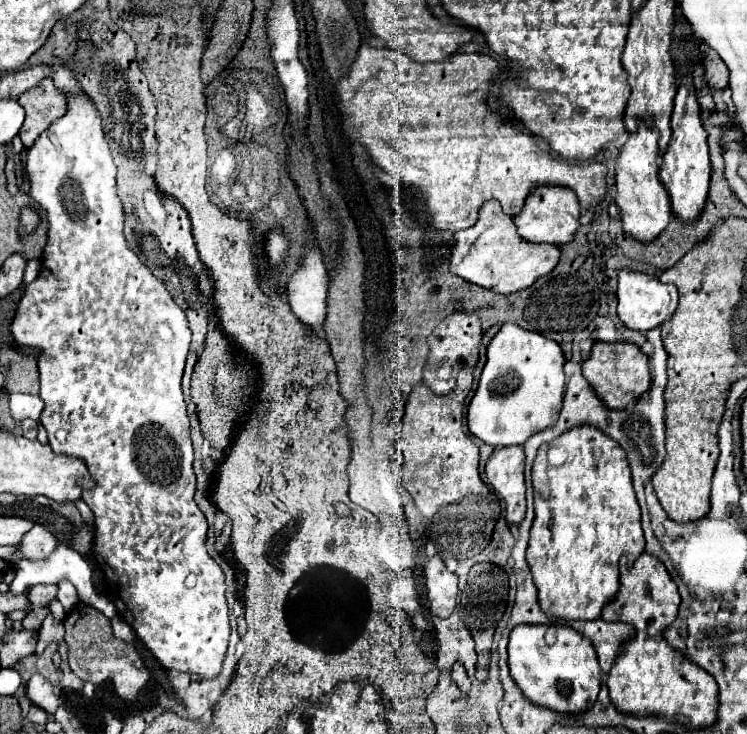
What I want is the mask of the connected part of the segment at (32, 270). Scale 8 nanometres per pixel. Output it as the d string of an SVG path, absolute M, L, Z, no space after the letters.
M31 260L31 264L27 264L25 274L23 274L23 286L29 286L37 278L39 268L41 268L41 262L39 260Z

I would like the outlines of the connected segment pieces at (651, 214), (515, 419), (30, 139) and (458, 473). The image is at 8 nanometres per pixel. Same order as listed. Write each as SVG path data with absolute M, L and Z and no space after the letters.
M639 122L635 132L629 132L627 142L619 150L617 170L615 170L615 184L617 184L617 198L615 204L619 206L619 214L623 220L623 228L635 240L649 242L669 224L671 204L669 194L659 178L659 134L655 128Z
M505 322L487 348L487 362L479 380L479 388L467 410L469 432L489 446L523 446L535 432L551 428L559 416L565 392L563 352L557 342L543 338L537 332L523 330L511 322Z
M43 78L35 88L21 94L19 104L25 108L25 124L19 130L25 150L29 150L55 120L67 114L67 98L59 94L51 78Z
M463 370L457 386L447 396L435 396L425 384L415 384L403 416L403 430L396 448L405 456L403 486L413 496L425 522L431 524L447 504L459 504L467 496L487 496L491 492L479 478L479 448L463 428L463 404L473 386L473 372Z

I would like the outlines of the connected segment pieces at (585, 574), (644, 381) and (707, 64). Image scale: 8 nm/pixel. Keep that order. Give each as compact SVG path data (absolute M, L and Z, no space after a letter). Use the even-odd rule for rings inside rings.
M579 426L551 444L543 444L533 464L535 520L527 548L527 564L537 586L539 606L549 618L597 620L621 586L619 560L627 558L627 568L643 554L645 538L641 530L641 510L631 486L631 470L625 452L603 432L591 426ZM547 488L547 496L543 496Z
M595 342L587 360L583 360L583 376L591 388L595 388L597 398L611 410L621 410L631 404L635 398L647 392L651 386L649 358L635 344L603 344Z
M707 50L705 58L703 58L703 68L705 68L705 80L707 86L721 90L727 86L729 82L729 70L725 66L725 62L719 58L719 54L715 50Z

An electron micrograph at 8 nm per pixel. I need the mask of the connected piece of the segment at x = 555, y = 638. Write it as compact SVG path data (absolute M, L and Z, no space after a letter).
M519 626L509 636L509 670L515 686L535 706L549 708L561 714L581 714L593 708L599 686L601 668L591 642L571 628L551 628L549 626Z

